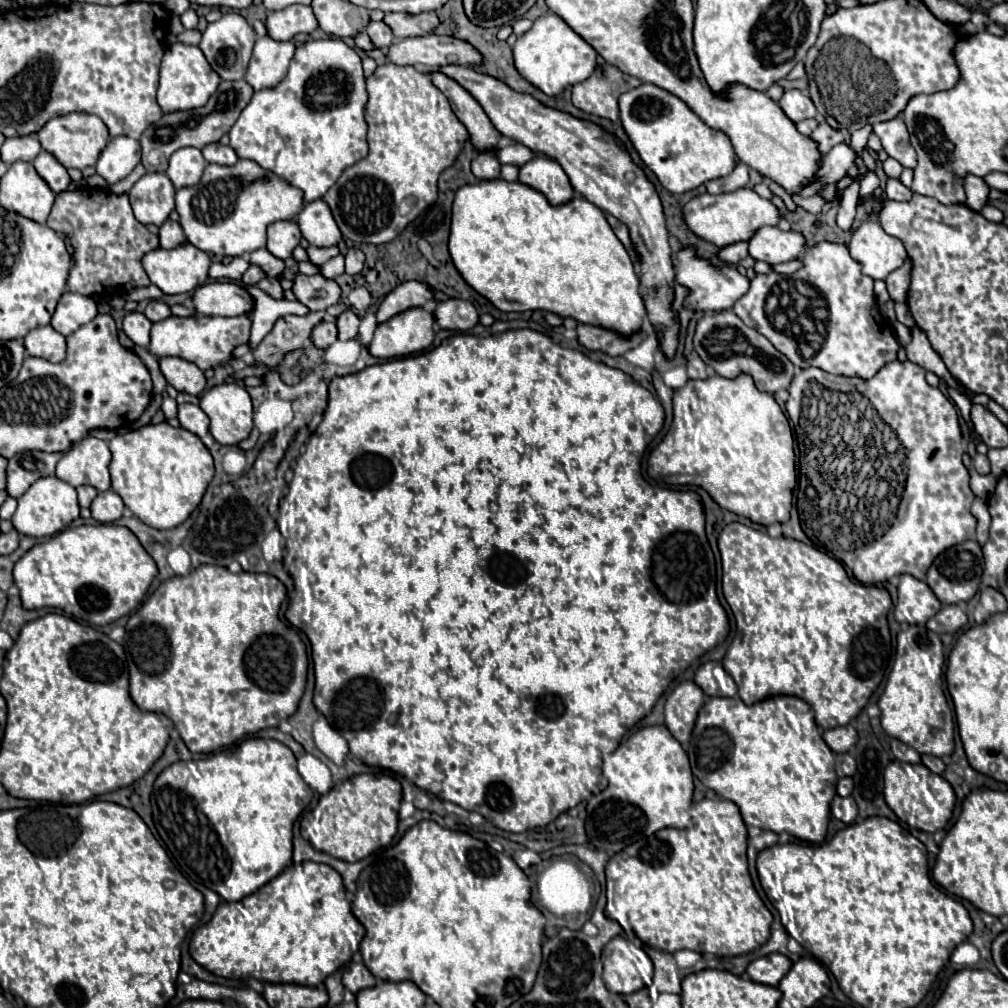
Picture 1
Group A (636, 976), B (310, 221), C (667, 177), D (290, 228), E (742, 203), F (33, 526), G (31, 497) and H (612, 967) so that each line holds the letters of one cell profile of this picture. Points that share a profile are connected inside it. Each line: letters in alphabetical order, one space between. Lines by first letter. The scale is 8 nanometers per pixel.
A H
B
C
D
E
F G

